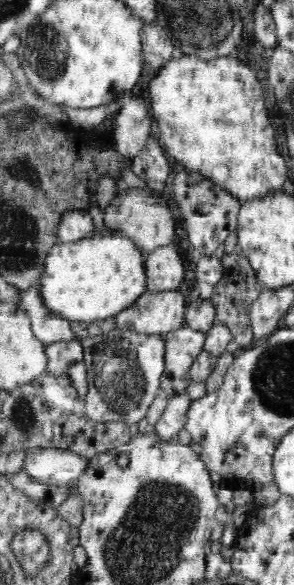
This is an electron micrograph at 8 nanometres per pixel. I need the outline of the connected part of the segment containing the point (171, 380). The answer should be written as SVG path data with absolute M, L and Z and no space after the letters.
M187 325L164 334L164 375L159 389L169 397L186 392L188 372L198 355L203 351L206 333L195 331Z

